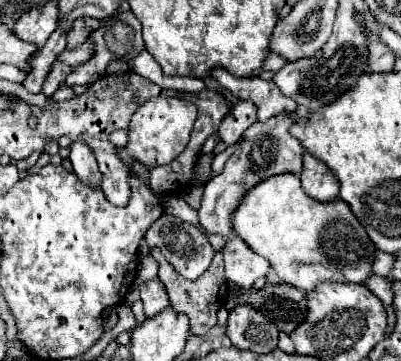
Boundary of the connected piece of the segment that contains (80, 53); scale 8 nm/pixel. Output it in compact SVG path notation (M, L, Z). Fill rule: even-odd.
M87 39L80 47L74 50L65 50L56 57L57 60L64 61L66 64L74 67L80 63L84 63L92 57L94 51L92 41Z

